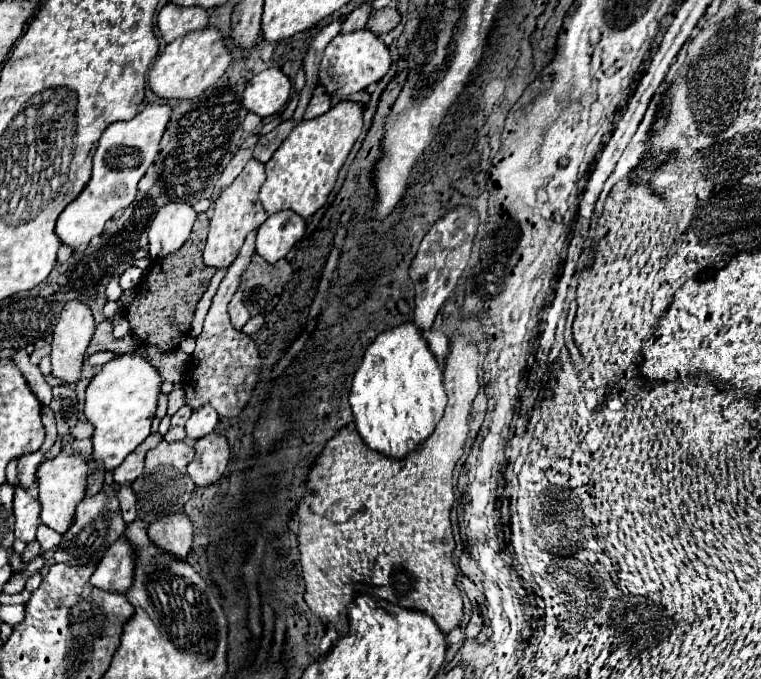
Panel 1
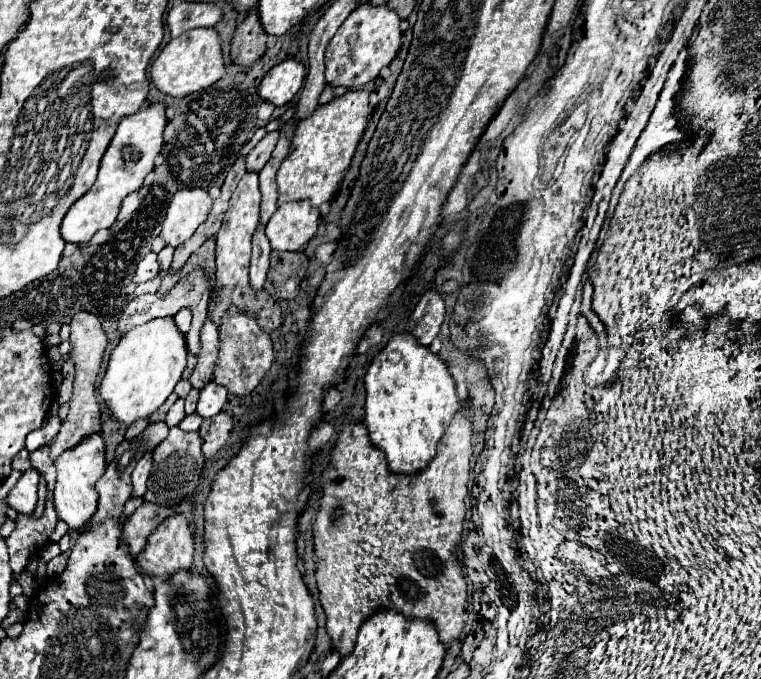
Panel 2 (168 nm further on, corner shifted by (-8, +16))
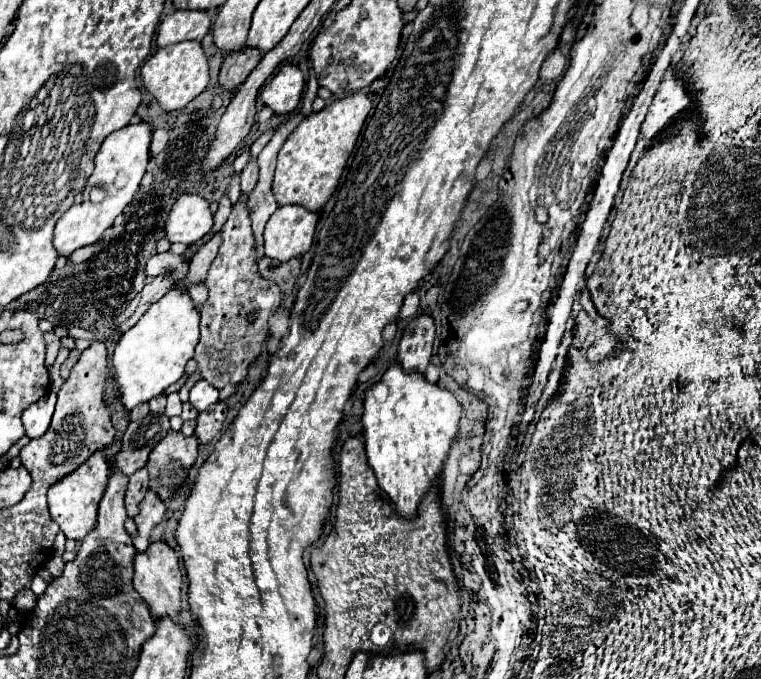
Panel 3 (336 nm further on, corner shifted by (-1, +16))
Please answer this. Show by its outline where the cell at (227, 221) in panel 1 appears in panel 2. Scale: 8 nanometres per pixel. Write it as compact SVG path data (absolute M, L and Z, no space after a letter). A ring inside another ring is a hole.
M247 172L239 180L235 192L231 194L229 208L225 212L221 230L217 234L217 282L215 282L215 288L219 290L219 298L217 298L215 306L211 308L211 318L215 324L219 324L219 318L229 309L229 306L241 306L247 312L255 312L259 326L265 332L271 332L281 324L281 306L267 292L255 292L255 290L247 288L251 260L251 236L259 224L259 204L261 204L259 174Z

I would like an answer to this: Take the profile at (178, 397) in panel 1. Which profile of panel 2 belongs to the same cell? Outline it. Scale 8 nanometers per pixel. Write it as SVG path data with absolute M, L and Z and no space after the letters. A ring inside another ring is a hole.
M179 398L179 400L171 406L171 410L169 410L165 422L167 422L169 426L177 426L177 424L181 422L183 416L185 416L185 410L183 410L183 398Z

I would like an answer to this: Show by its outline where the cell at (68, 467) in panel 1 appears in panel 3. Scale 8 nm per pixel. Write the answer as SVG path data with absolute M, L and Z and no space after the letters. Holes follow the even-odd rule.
M96 452L76 472L68 474L66 478L62 478L58 484L54 484L48 490L50 516L52 516L52 520L58 522L60 530L64 532L66 538L72 538L72 540L78 540L80 542L90 532L90 528L96 526L98 504L100 504L102 494L106 490L108 476L110 476L110 464L102 456L102 452Z

